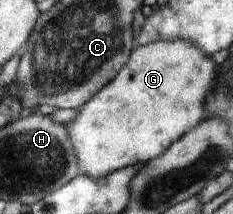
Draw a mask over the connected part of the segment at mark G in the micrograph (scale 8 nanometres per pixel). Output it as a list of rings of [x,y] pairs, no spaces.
[[[189,40],[155,41],[135,47],[122,71],[94,99],[83,104],[79,114],[67,123],[77,153],[81,175],[103,178],[111,172],[149,162],[165,154],[171,144],[209,117],[209,86],[213,84],[215,64],[197,44]]]

